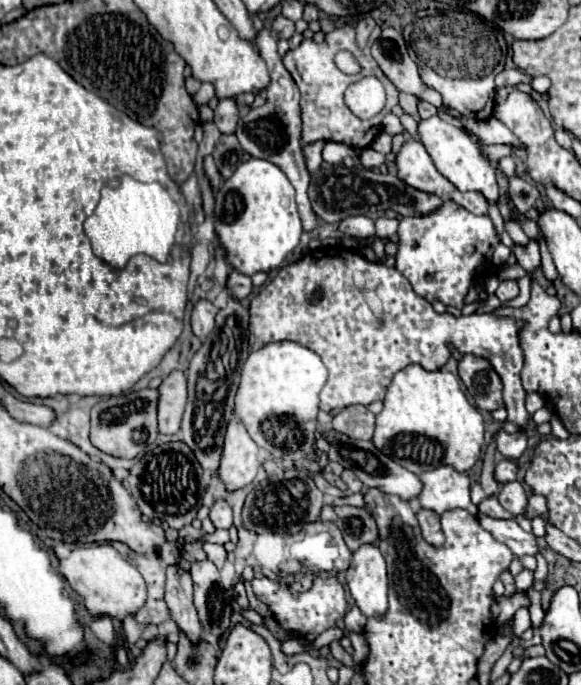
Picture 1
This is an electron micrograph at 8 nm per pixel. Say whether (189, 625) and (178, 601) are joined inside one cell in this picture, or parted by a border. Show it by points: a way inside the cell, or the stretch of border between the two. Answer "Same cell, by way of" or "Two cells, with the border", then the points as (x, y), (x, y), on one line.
Same cell, by way of (176, 615)

